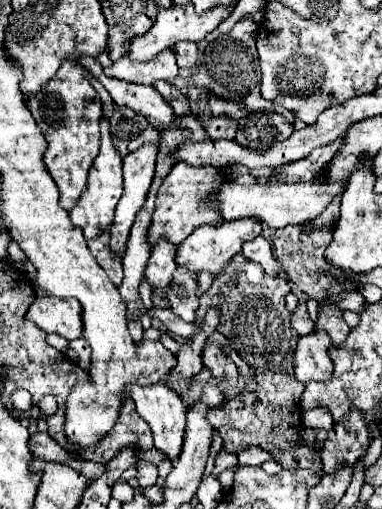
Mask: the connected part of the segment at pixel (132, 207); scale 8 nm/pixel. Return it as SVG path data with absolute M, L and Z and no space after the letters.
M147 143L143 147L139 147L137 151L129 153L125 159L123 159L123 181L125 181L125 191L117 203L117 209L115 209L115 219L113 219L113 225L109 227L109 233L111 233L111 239L109 239L109 249L113 255L117 255L119 259L123 259L125 255L125 249L127 249L127 239L129 239L129 229L139 213L139 209L145 205L145 199L147 199L147 193L149 193L149 187L151 187L151 181L153 181L153 173L155 173L155 157L157 157L157 151L159 151L159 145L157 143Z

